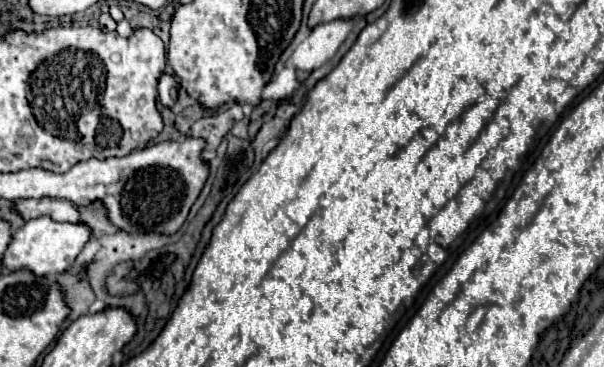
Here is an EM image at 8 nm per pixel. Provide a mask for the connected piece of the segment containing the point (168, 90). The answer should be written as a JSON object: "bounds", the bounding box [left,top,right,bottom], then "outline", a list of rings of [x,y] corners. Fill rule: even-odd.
{"bounds":[158,73,178,107],"outline":[[[162,73],[158,77],[158,97],[160,97],[160,103],[166,105],[166,107],[172,107],[174,101],[176,101],[176,91],[178,91],[176,77],[168,75],[168,73]]]}

